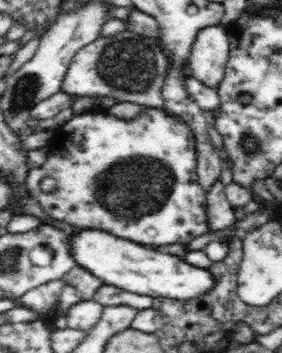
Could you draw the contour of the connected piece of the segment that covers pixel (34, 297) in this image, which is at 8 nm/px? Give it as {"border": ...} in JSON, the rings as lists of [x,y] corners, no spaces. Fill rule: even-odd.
{"border":[[[51,280],[41,284],[41,286],[32,288],[19,297],[19,304],[40,314],[41,318],[50,321],[51,314],[58,313],[57,302],[59,302],[59,294],[63,290],[64,281]]]}

